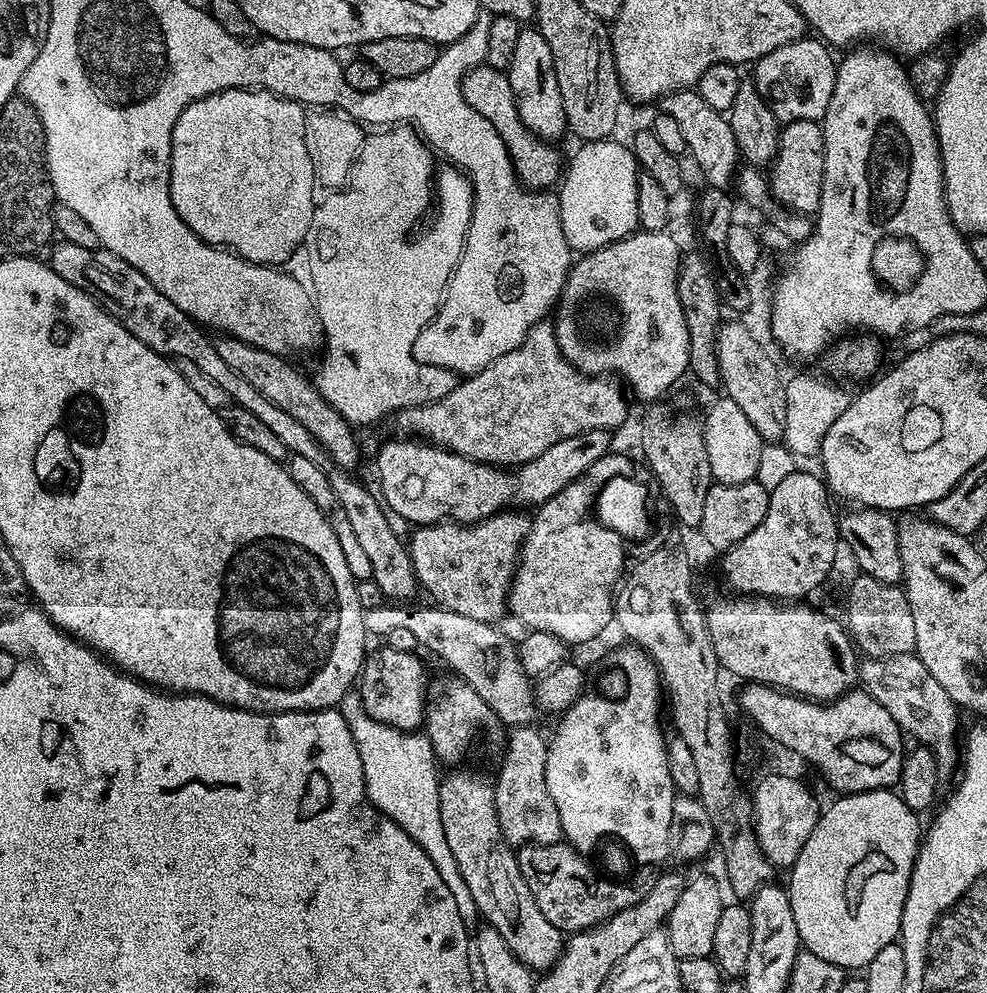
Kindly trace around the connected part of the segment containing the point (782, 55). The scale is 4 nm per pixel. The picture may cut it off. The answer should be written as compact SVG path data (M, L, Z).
M811 38L795 40L794 43L782 46L778 50L770 50L770 54L755 61L756 92L762 94L764 101L772 107L777 120L781 122L790 120L820 122L829 108L830 95L836 81L837 63L828 52L826 48L828 46L819 39L816 40Z

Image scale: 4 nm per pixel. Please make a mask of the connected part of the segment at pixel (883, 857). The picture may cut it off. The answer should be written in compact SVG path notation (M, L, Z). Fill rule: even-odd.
M886 788L849 792L821 811L814 831L806 838L806 846L802 846L802 854L792 863L792 877L786 881L790 910L794 910L800 943L807 951L845 970L864 970L882 946L893 944L900 935L912 867L916 865L916 854L922 843L920 820L906 806L899 791Z

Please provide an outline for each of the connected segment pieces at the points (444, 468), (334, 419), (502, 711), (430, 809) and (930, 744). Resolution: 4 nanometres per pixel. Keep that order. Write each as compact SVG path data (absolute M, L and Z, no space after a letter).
M590 430L574 438L562 438L562 442L554 442L550 450L542 450L538 458L515 470L479 464L469 456L459 456L457 452L448 452L416 438L388 440L376 456L376 476L380 479L378 492L387 511L397 512L412 526L445 522L476 524L498 512L523 509L523 504L545 504L554 494L570 486L570 482L584 476L594 462L609 455L612 438L613 433L606 430Z
M221 335L219 339L215 341L218 354L222 357L222 362L226 362L230 370L234 370L234 374L242 374L242 378L246 378L246 382L250 382L250 386L254 386L258 394L270 398L274 406L282 406L282 410L294 414L294 418L298 418L298 422L306 426L310 434L314 434L314 438L337 466L349 470L355 469L355 464L360 460L360 444L352 433L355 432L353 425L346 423L342 416L322 398L309 377L307 380L291 364L293 362L291 359L270 354L270 350L262 350L233 336Z
M392 602L389 604L382 603L374 608L365 608L365 633L369 637L380 636L380 638L384 638L387 637L390 630L394 630L398 626L411 630L417 645L421 649L425 648L426 651L433 652L442 663L449 664L456 671L453 673L459 679L466 681L474 690L474 694L478 694L478 698L482 698L482 702L486 702L486 706L490 706L490 710L494 710L497 721L501 725L528 726L535 721L532 719L538 716L538 709L533 681L522 670L517 645L508 641L506 636L499 632L495 623L476 618L466 618L464 614L454 614L452 610L446 610L439 606L431 606L432 608L408 607L412 606L401 606L399 603Z
M356 690L343 696L338 710L346 718L350 734L354 734L354 742L358 746L358 754L362 758L364 792L368 800L383 816L390 817L406 834L410 834L410 838L414 838L414 842L418 842L422 850L426 850L426 858L434 862L434 870L438 870L438 874L442 874L442 882L450 886L450 894L454 894L454 902L458 902L458 914L462 914L464 921L472 922L472 919L477 919L474 898L470 898L470 890L462 879L462 870L458 870L458 862L454 862L454 854L442 830L442 776L441 773L436 773L438 761L427 735L419 731L403 732L401 728L386 726L370 718L370 714L366 714L362 706L359 691Z
M915 654L884 659L864 658L859 661L859 666L858 680L863 691L872 695L882 706L886 706L886 714L894 718L901 730L912 728L913 734L920 739L917 741L932 751L940 785L947 786L951 780L953 783L962 764L962 740L961 737L956 737L961 713L950 694L946 694L946 690L942 690L942 685L934 679L934 674L930 674L930 670L922 666Z

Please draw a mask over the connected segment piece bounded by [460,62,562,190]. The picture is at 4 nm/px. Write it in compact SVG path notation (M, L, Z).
M487 62L482 63L465 73L460 83L460 89L466 102L470 102L470 106L474 106L474 110L478 110L478 114L482 114L482 118L486 118L494 126L494 130L498 130L498 134L510 154L517 176L529 189L548 190L561 179L562 160L560 164L560 152L556 149L557 145L534 135L520 121L514 94L510 90L507 71L492 68Z

